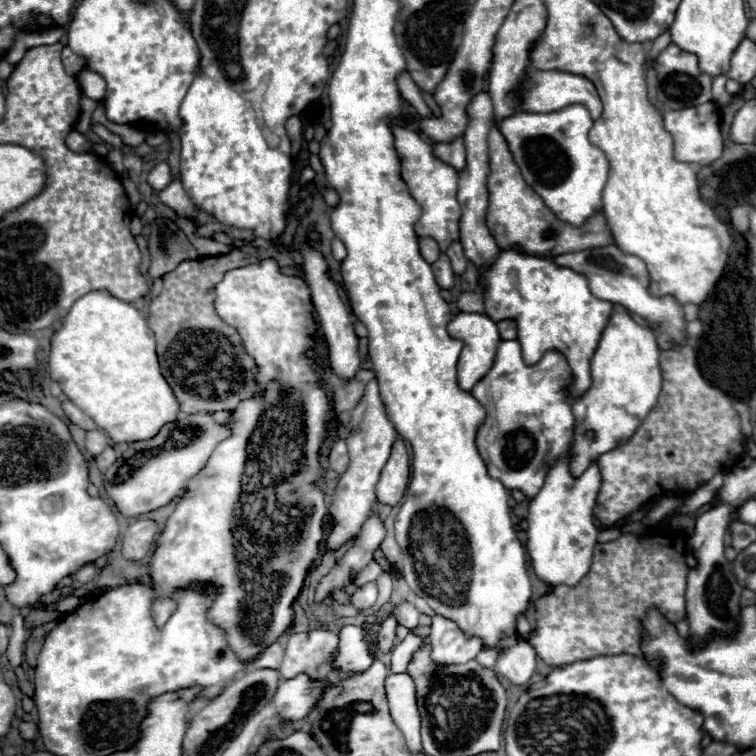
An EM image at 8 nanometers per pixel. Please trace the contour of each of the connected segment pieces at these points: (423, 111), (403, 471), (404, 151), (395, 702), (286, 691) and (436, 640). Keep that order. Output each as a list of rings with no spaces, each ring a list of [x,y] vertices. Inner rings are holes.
[[[406,72],[398,76],[398,84],[400,84],[402,98],[404,98],[406,102],[410,102],[410,104],[418,110],[418,114],[420,114],[422,118],[430,118],[430,116],[432,116],[432,110],[430,110],[430,108],[428,108],[428,104],[424,102],[420,88],[412,82],[412,78],[410,78]]]
[[[396,440],[392,446],[392,454],[380,474],[380,480],[376,484],[376,496],[380,502],[394,506],[402,500],[406,484],[410,476],[410,462],[408,462],[408,450],[402,440]]]
[[[397,124],[391,125],[396,136],[396,150],[402,162],[402,178],[408,184],[408,190],[412,194],[412,198],[422,206],[422,216],[416,222],[416,234],[418,236],[430,236],[438,242],[440,246],[440,258],[432,264],[436,282],[440,284],[440,288],[450,290],[454,286],[454,272],[450,266],[450,260],[446,256],[448,246],[458,240],[458,222],[460,222],[460,204],[456,200],[456,192],[458,192],[458,170],[454,170],[452,166],[448,166],[446,162],[440,162],[440,158],[434,156],[434,148],[430,142],[426,142],[418,132],[406,126]]]
[[[390,674],[386,678],[386,696],[392,720],[404,734],[412,754],[422,752],[420,744],[420,714],[416,708],[416,690],[408,674]]]
[[[300,674],[292,680],[282,680],[274,694],[276,712],[286,720],[304,718],[316,706],[326,686],[328,682],[310,680],[306,674]]]
[[[440,614],[432,616],[432,634],[428,640],[432,644],[432,658],[438,664],[464,664],[484,648],[480,638],[468,638],[456,622]]]

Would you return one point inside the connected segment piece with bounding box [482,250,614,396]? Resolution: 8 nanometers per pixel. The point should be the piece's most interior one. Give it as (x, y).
(553, 307)

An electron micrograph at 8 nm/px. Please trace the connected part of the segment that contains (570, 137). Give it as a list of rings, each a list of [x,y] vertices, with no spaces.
[[[580,104],[548,114],[514,112],[512,116],[502,118],[498,126],[528,186],[540,194],[544,204],[560,220],[572,226],[582,226],[590,216],[602,212],[602,190],[608,178],[608,160],[604,152],[588,140],[590,128],[592,118]]]

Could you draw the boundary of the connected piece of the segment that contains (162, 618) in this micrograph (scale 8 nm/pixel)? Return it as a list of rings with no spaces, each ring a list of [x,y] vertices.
[[[162,598],[162,600],[158,600],[158,602],[154,604],[154,608],[152,608],[154,620],[156,620],[158,624],[164,624],[164,622],[170,618],[172,610],[174,610],[174,602],[172,602],[170,598]]]

